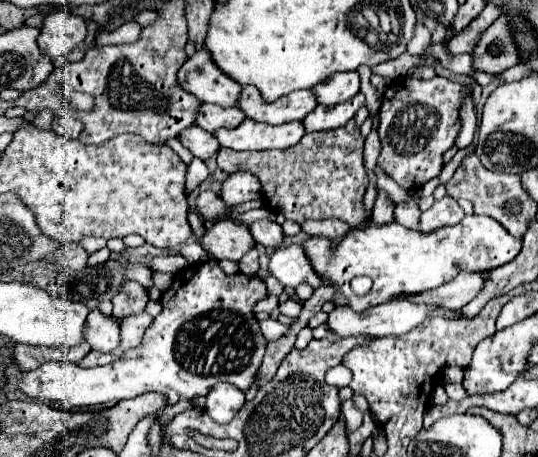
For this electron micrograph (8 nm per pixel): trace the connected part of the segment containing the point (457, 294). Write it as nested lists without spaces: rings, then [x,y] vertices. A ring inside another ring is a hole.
[[[483,272],[479,274],[459,274],[457,278],[453,278],[451,282],[439,286],[437,290],[431,292],[423,292],[423,294],[401,294],[399,298],[405,298],[409,302],[423,302],[423,304],[431,304],[437,306],[441,310],[461,310],[467,302],[471,302],[471,298],[475,298],[475,294],[479,292],[483,280]]]

